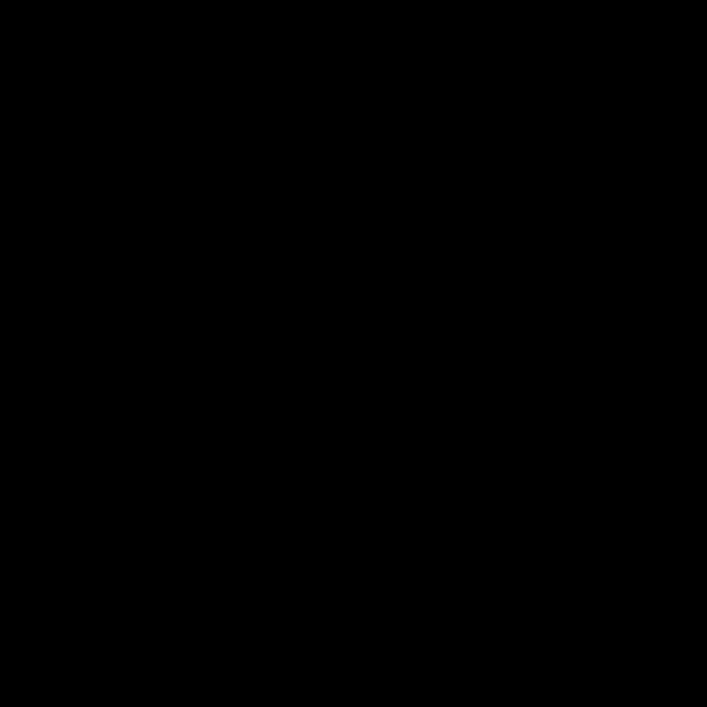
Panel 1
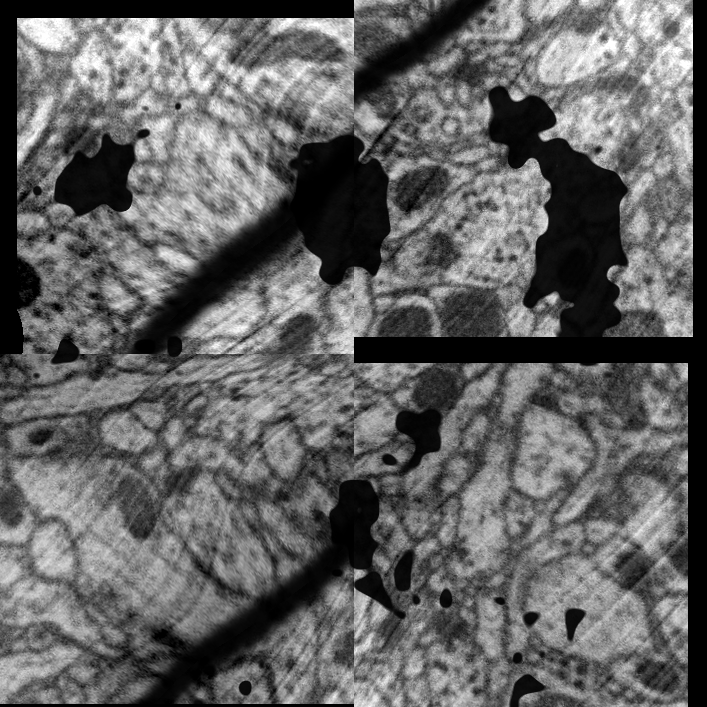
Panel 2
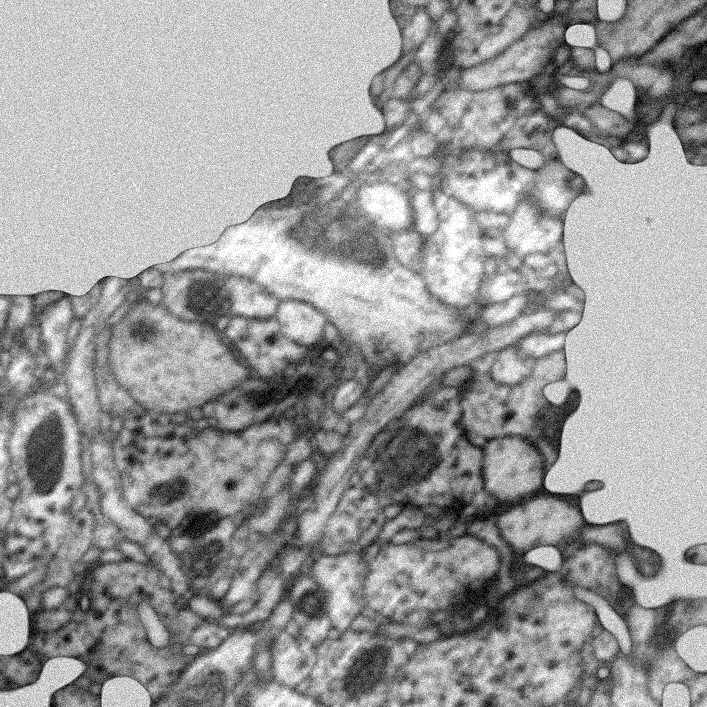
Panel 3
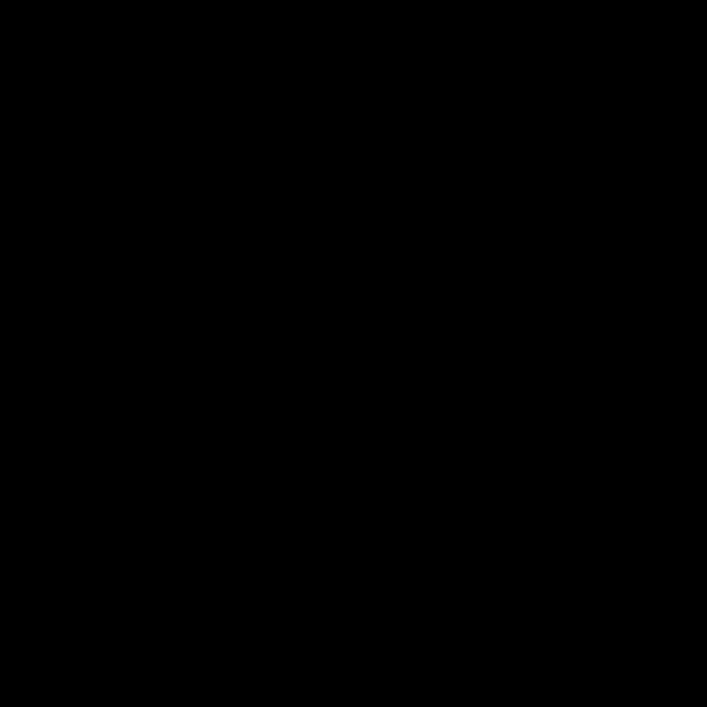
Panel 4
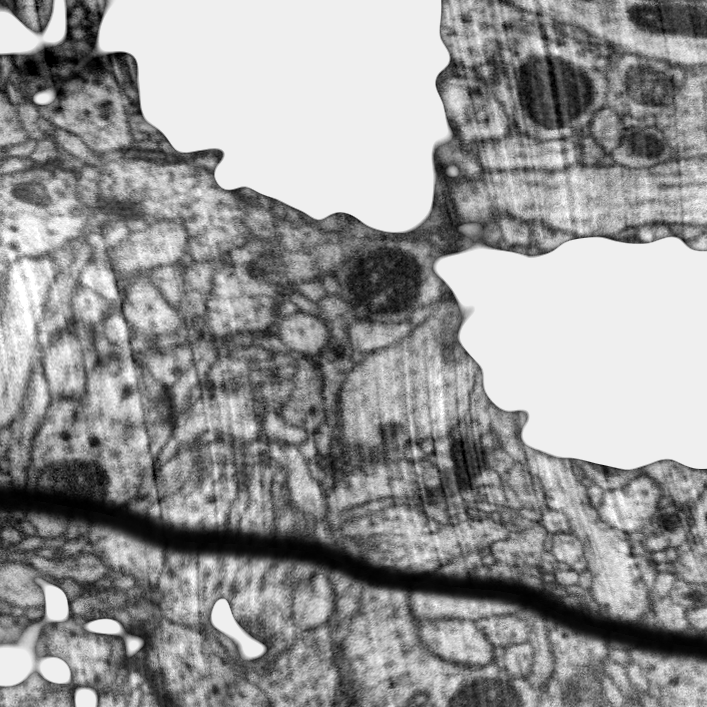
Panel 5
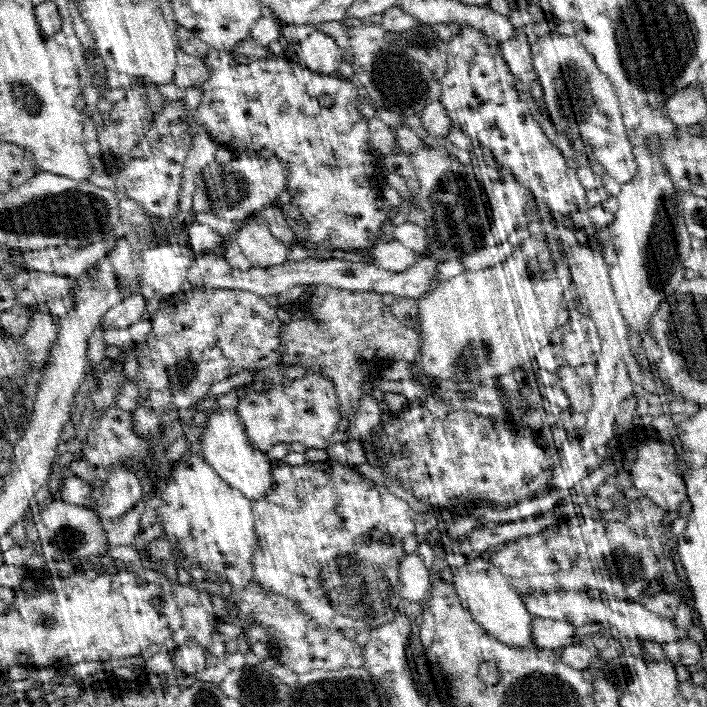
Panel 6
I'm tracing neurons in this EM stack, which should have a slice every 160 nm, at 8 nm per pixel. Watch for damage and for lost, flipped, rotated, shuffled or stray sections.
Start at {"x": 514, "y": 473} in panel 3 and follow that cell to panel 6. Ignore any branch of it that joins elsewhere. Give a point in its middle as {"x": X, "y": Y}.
{"x": 224, "y": 446}

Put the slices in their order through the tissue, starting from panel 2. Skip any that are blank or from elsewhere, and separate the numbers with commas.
2, 3, 5, 6

